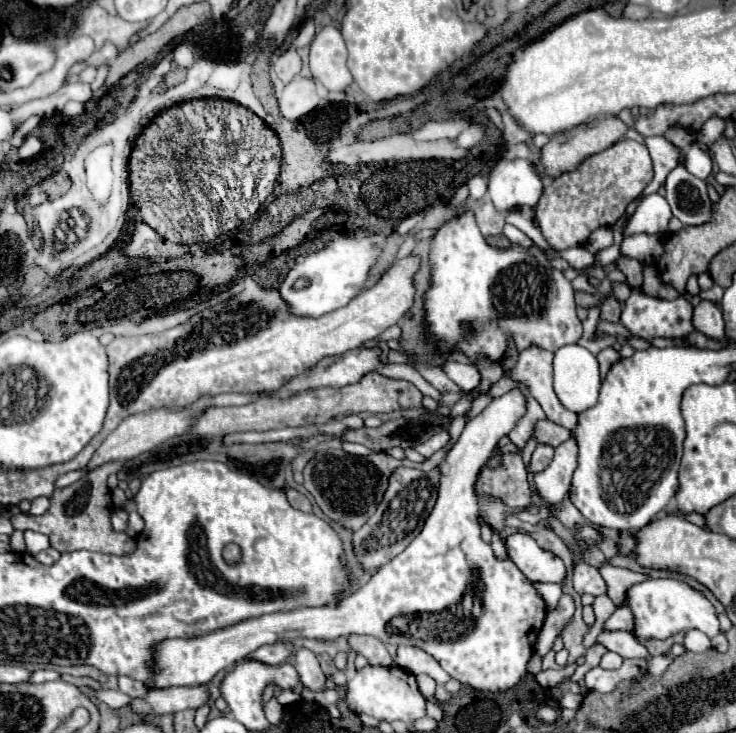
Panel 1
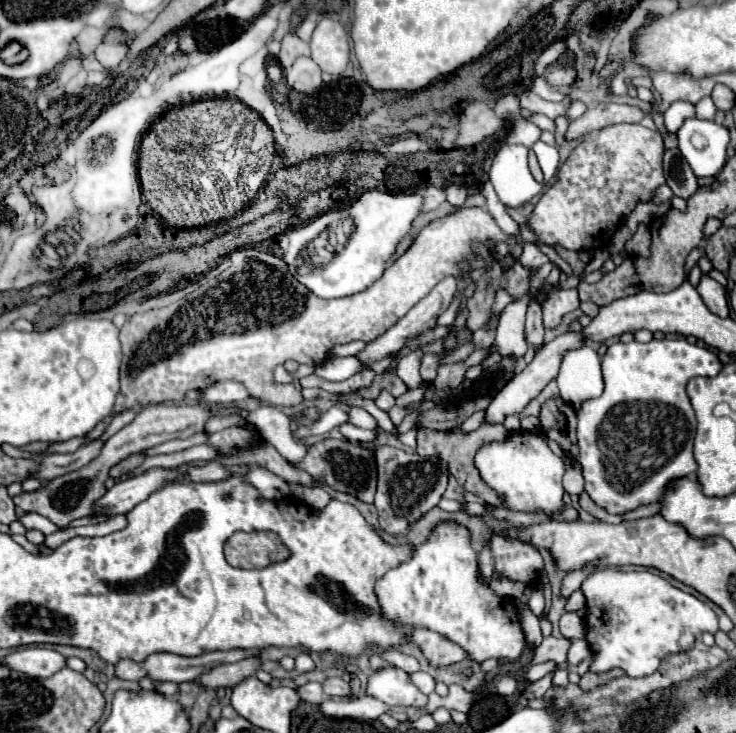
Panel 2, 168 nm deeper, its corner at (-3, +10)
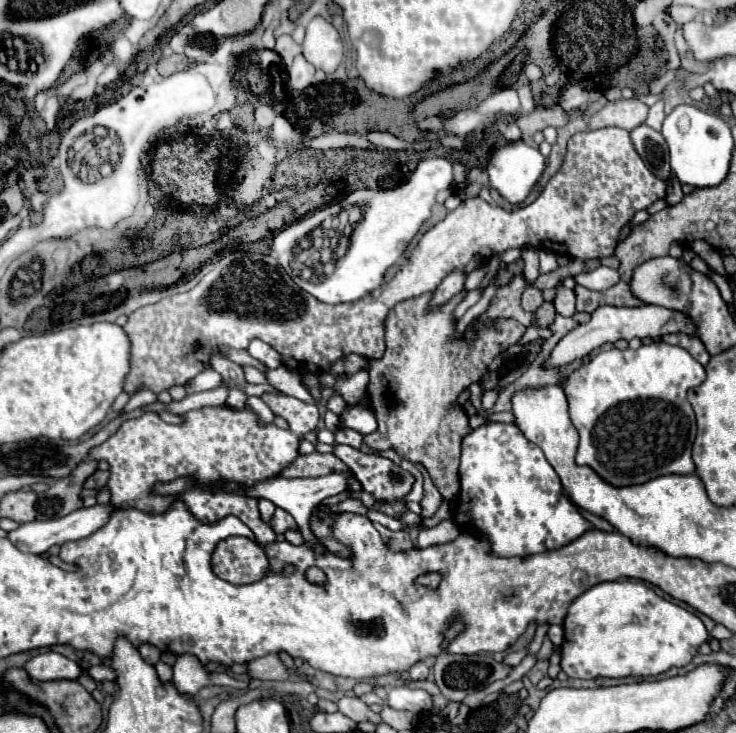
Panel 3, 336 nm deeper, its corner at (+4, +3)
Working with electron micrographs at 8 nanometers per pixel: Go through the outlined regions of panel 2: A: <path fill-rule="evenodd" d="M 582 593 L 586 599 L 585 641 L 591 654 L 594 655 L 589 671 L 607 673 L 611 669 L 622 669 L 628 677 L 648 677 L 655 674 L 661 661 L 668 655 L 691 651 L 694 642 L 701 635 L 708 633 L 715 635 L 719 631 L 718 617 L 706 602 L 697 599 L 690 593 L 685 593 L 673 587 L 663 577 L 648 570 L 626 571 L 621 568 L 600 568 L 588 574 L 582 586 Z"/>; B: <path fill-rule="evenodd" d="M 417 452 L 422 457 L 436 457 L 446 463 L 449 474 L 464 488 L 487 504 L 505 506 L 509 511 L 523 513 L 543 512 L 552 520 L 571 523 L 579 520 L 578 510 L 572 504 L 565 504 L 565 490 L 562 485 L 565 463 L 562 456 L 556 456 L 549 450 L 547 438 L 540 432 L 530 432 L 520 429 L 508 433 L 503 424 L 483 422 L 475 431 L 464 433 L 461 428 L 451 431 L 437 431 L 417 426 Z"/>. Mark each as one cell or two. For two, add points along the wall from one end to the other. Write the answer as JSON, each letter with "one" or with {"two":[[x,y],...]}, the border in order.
{"A":"one","B":{"two":[[509,433],[501,440],[484,442],[473,457],[477,473],[499,496],[503,505]]}}

